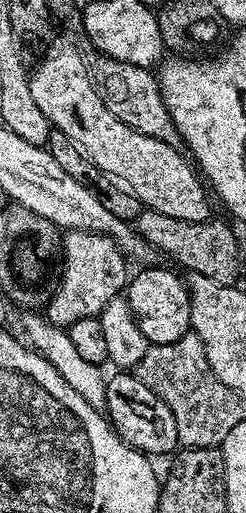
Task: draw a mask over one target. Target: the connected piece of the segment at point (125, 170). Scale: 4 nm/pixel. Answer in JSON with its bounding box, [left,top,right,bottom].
[31,47,212,222]

